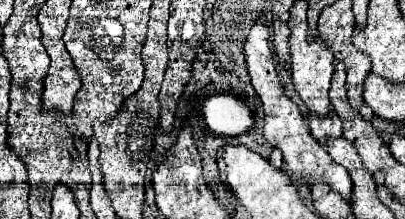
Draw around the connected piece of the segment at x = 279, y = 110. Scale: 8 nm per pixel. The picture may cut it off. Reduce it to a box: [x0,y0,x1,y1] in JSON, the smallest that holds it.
[244,18,352,202]

